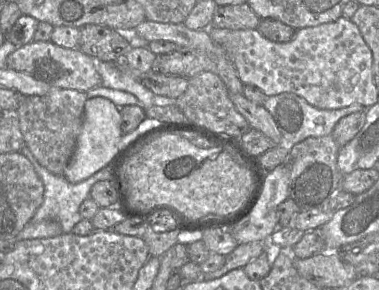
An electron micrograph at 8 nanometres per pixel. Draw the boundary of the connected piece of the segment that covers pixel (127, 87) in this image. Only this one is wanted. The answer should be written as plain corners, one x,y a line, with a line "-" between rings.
96,61
96,69
101,76
101,86
133,94
143,107
158,102
157,96
131,75
131,70
123,62

